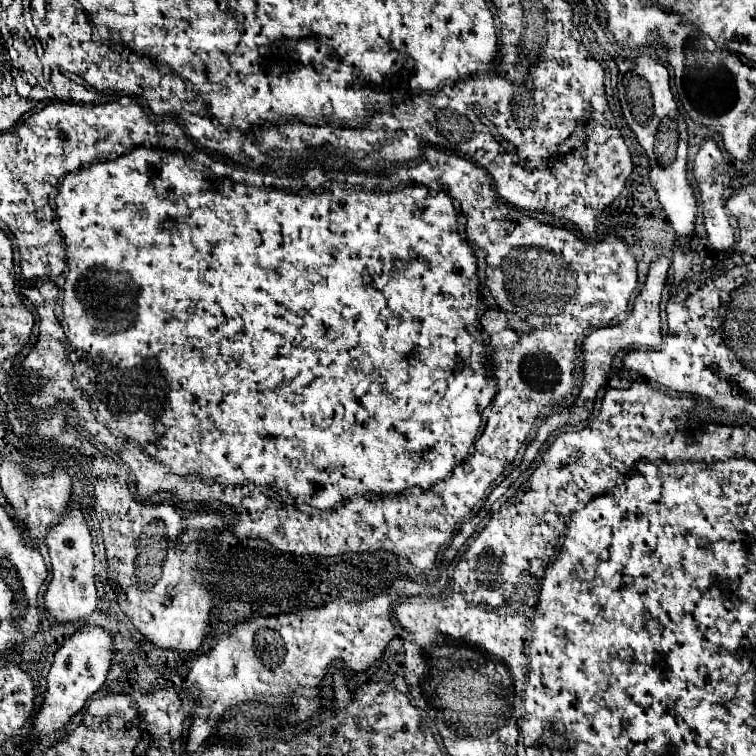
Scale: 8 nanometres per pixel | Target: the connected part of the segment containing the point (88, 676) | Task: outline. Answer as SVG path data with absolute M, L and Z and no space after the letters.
M82 626L78 632L66 638L54 656L48 674L48 690L44 696L42 710L36 714L34 728L40 734L50 734L56 728L64 726L70 720L70 716L76 714L80 706L86 704L86 698L92 696L98 690L98 686L104 684L112 664L112 656L114 656L114 636L100 626Z

